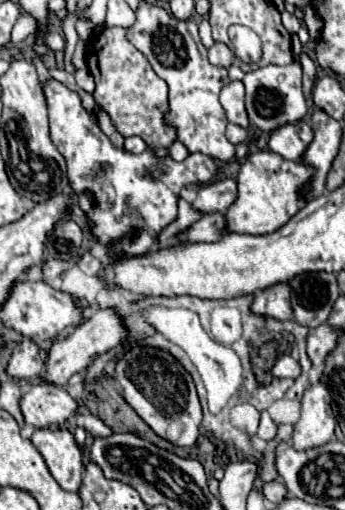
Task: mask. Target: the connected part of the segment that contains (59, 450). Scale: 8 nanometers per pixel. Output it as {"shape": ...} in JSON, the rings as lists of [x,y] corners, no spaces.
{"shape":[[[44,427],[32,433],[34,447],[44,457],[52,477],[66,491],[78,491],[82,483],[82,449],[78,447],[74,435],[66,427]]]}

